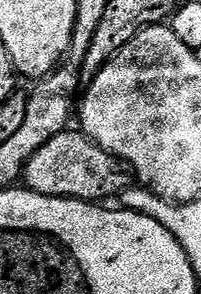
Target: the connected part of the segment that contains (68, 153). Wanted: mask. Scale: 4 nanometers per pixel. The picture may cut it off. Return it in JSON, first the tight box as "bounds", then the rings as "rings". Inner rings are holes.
{"bounds":[21,130,133,202],"rings":[[[68,130],[57,134],[57,138],[49,138],[49,142],[45,142],[45,146],[29,158],[21,180],[30,191],[42,196],[61,196],[88,202],[107,202],[114,192],[122,194],[133,184],[132,173],[121,161],[79,130]]]}

